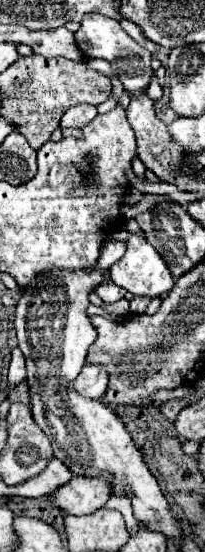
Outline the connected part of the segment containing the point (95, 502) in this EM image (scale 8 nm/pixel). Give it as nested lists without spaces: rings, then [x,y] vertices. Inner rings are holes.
[[[103,473],[101,477],[73,477],[51,495],[51,503],[67,515],[91,515],[101,509],[109,497],[111,483]]]

